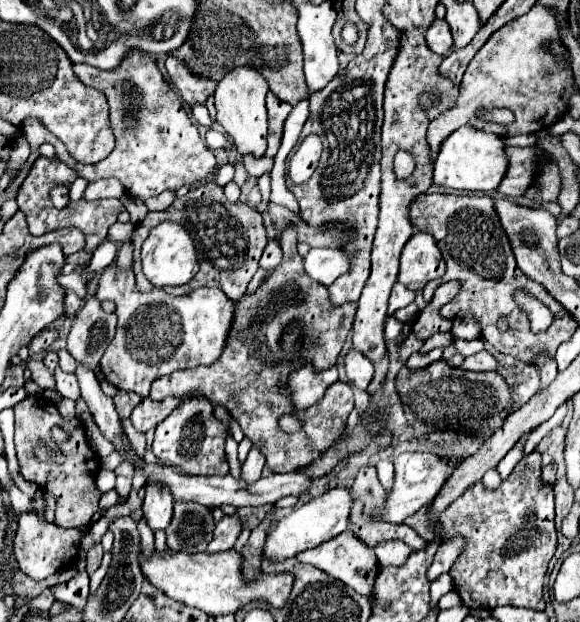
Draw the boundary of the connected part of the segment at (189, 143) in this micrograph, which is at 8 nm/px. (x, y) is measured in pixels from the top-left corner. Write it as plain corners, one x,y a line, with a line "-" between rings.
132,49
116,69
102,71
102,69
96,69
90,65
74,65
74,73
78,75
78,79
82,83
86,83
106,95
108,105
110,105
110,123
112,123
112,131
116,137
114,151
106,159
98,161
96,165
82,165
76,171
80,177
88,179
90,183
98,181
98,179
116,177
126,187
126,193
130,197
146,201
148,197
160,195
164,191
178,191
182,185
192,187
192,185
200,183
216,173
214,153
202,141
196,125
188,119
178,95
164,81
162,73
150,53
144,53
140,49

